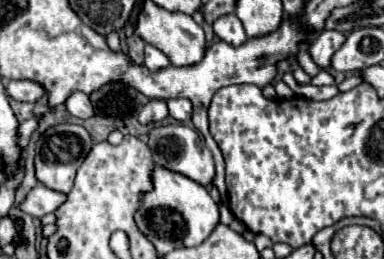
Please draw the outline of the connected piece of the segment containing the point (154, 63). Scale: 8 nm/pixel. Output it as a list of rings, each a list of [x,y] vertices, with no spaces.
[[[146,46],[146,60],[144,60],[144,64],[146,64],[146,68],[150,70],[150,72],[158,72],[158,70],[162,70],[162,68],[168,68],[170,66],[170,60],[166,58],[166,54],[162,54],[160,50],[156,50],[154,46]]]

